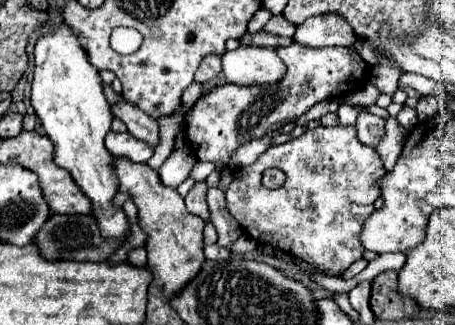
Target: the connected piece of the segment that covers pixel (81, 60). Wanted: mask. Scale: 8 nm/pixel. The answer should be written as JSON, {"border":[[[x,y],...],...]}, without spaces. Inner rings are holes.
{"border":[[[60,22],[56,30],[38,38],[34,54],[36,68],[30,102],[54,144],[54,162],[66,168],[78,188],[88,194],[92,202],[92,216],[100,226],[102,238],[120,240],[128,234],[130,222],[126,212],[120,206],[114,206],[120,182],[114,172],[114,156],[104,146],[104,136],[110,132],[112,124],[112,112],[102,92],[102,78],[88,62],[76,34],[64,22]]]}

